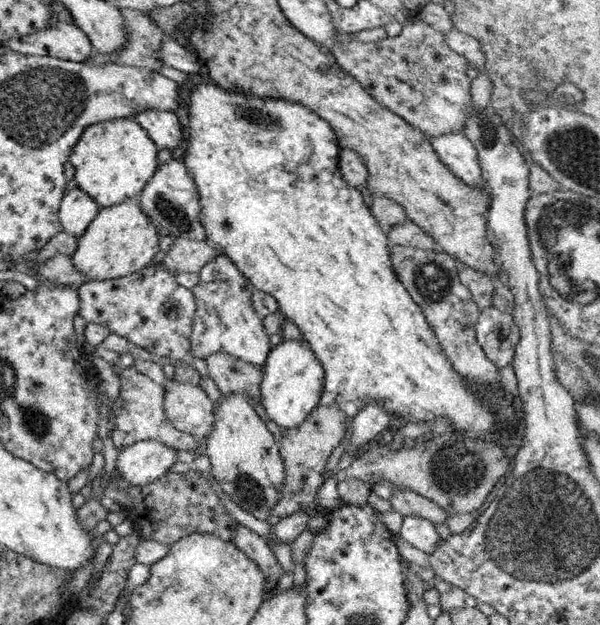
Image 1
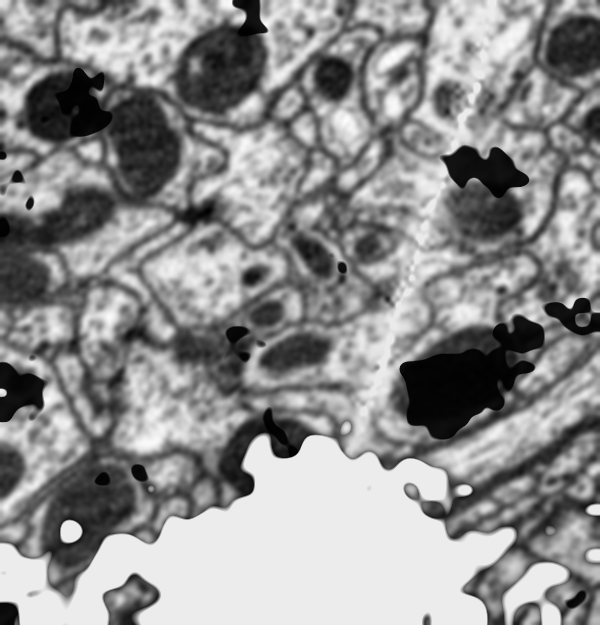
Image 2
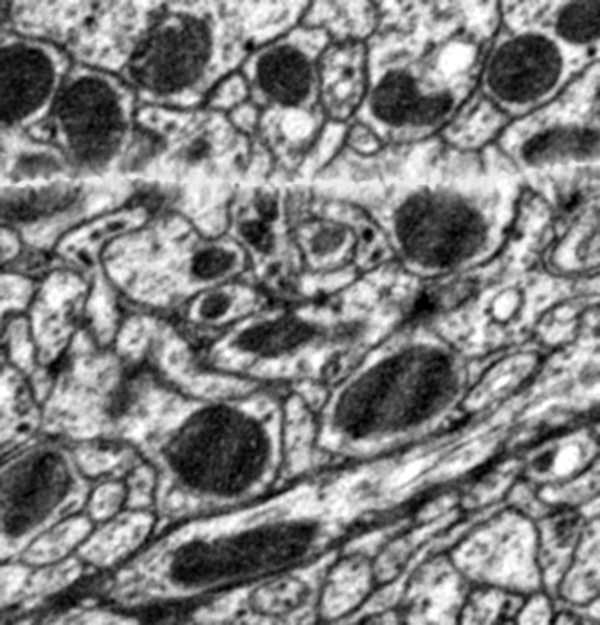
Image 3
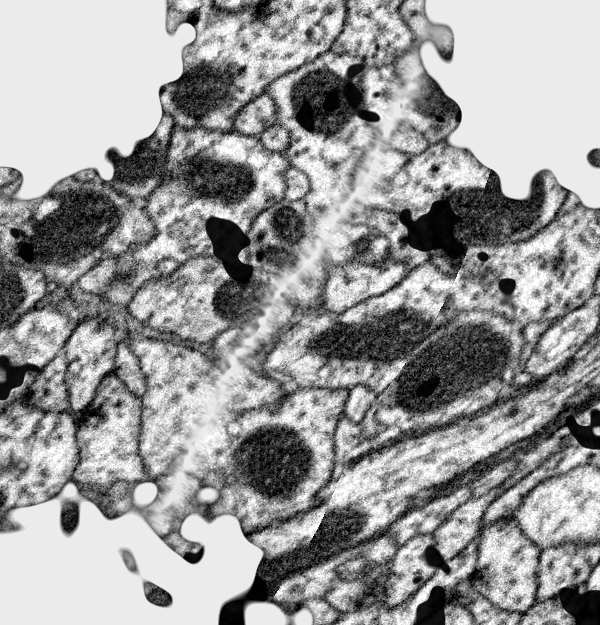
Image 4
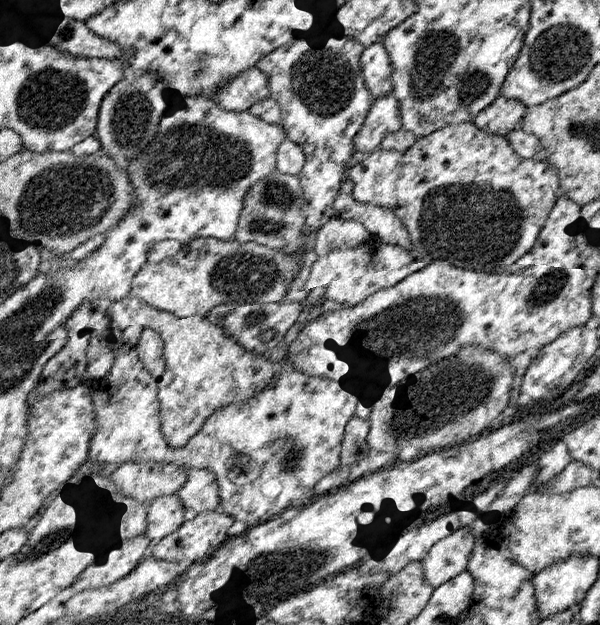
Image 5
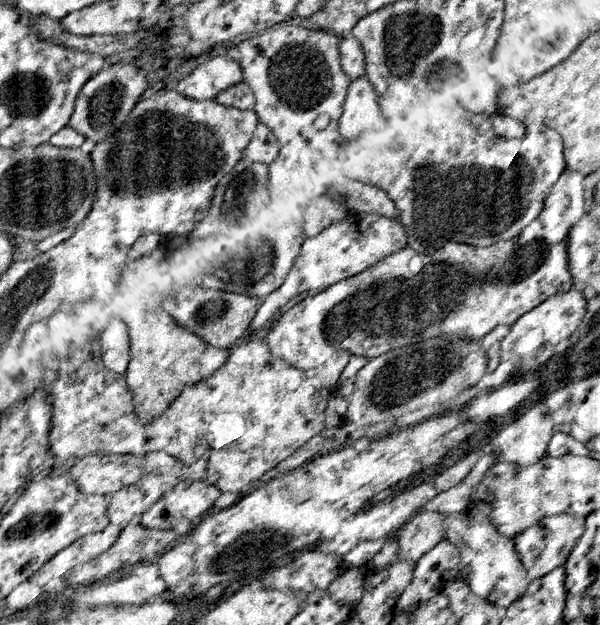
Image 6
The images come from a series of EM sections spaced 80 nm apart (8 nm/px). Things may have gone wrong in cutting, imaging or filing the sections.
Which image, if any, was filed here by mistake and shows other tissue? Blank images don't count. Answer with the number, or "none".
1

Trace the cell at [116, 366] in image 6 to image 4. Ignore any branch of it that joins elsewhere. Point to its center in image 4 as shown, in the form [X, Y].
[129, 371]

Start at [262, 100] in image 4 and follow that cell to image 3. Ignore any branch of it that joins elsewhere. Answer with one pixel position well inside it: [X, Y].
[235, 90]

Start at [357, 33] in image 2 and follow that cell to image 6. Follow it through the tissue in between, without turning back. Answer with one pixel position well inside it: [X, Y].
[300, 90]

